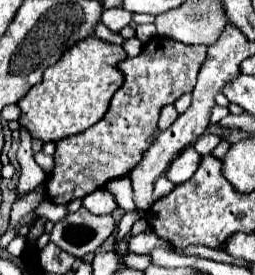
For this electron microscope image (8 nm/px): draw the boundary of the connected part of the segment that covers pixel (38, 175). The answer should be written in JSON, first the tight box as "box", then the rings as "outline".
{"box":[17,127,45,193],"outline":[[[21,127],[21,147],[17,151],[17,159],[19,159],[19,185],[17,191],[19,193],[28,193],[45,181],[45,171],[33,159],[33,151],[31,151],[31,135]]]}

